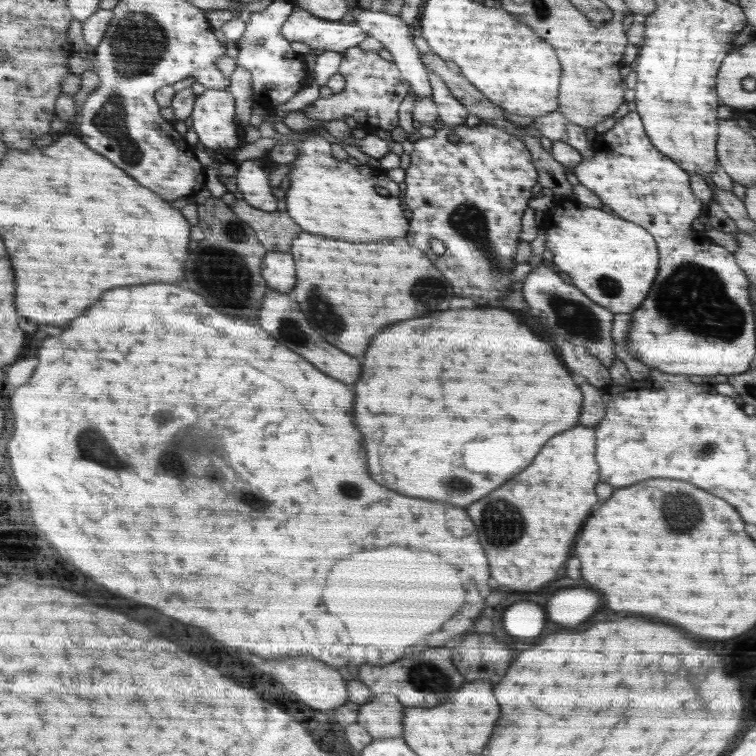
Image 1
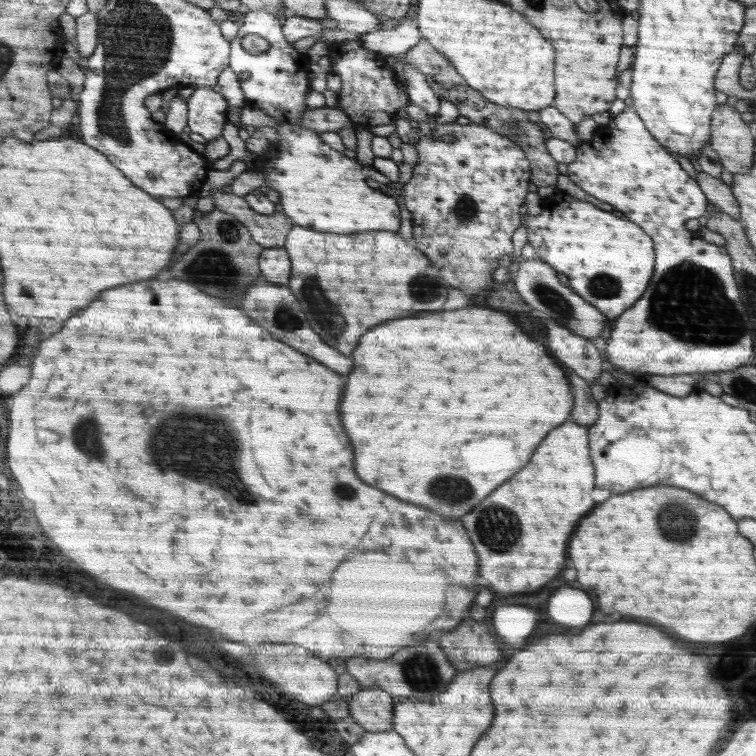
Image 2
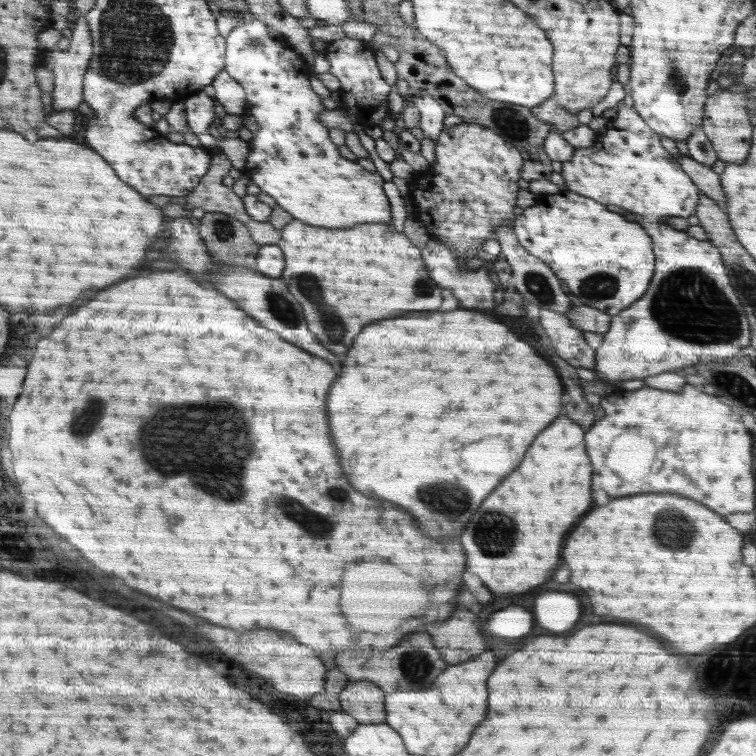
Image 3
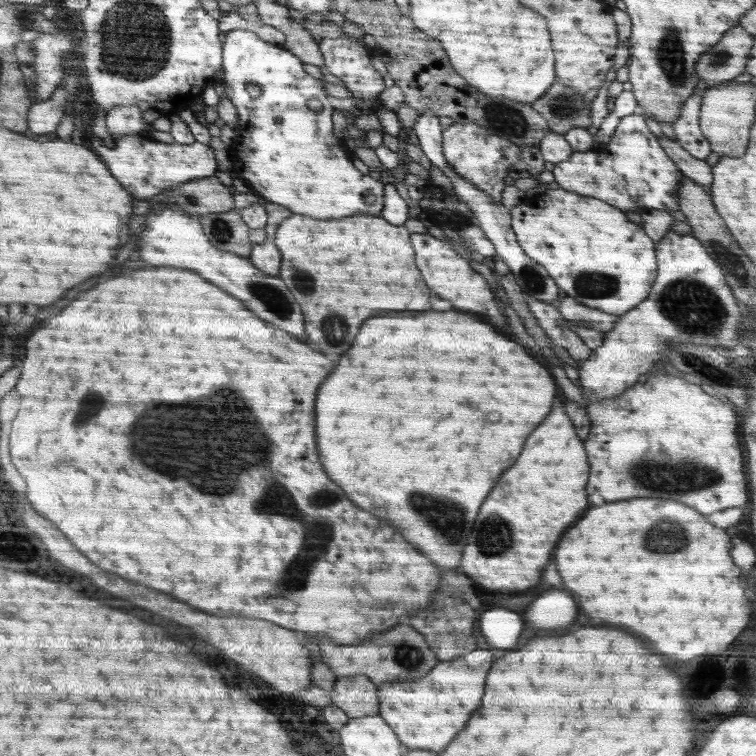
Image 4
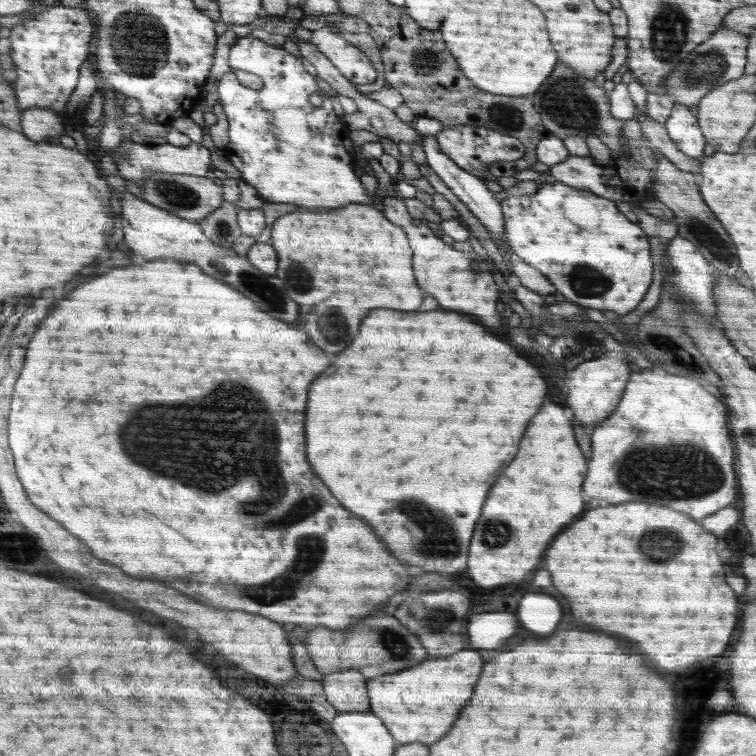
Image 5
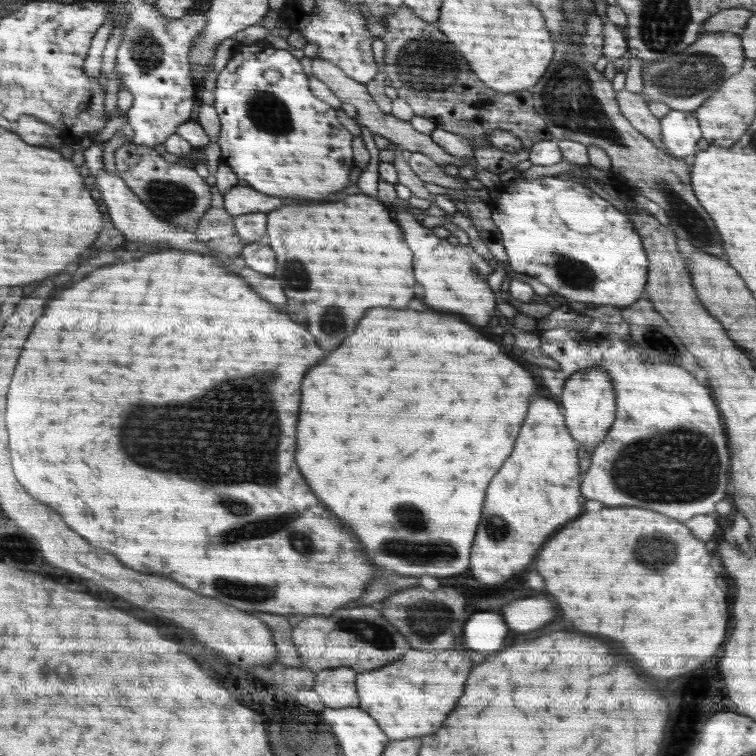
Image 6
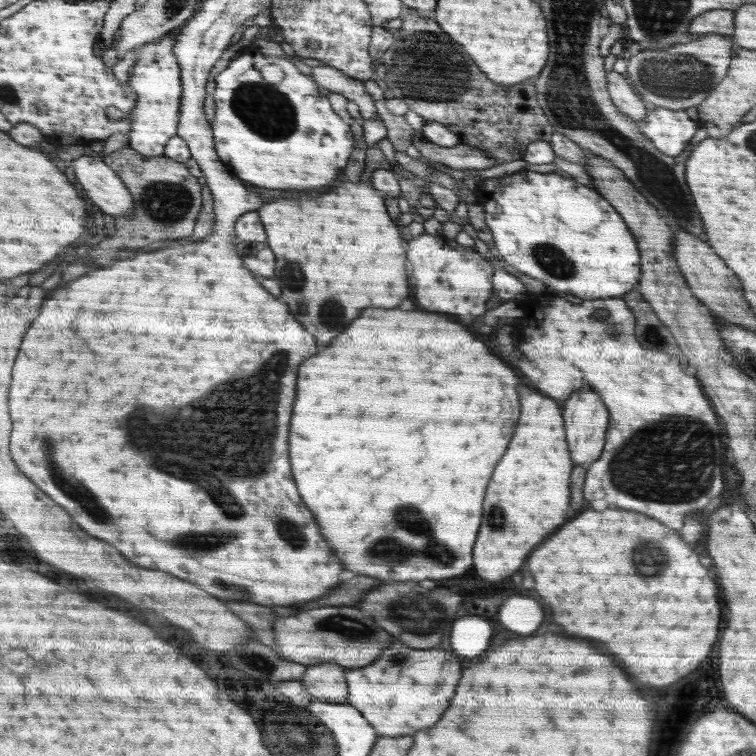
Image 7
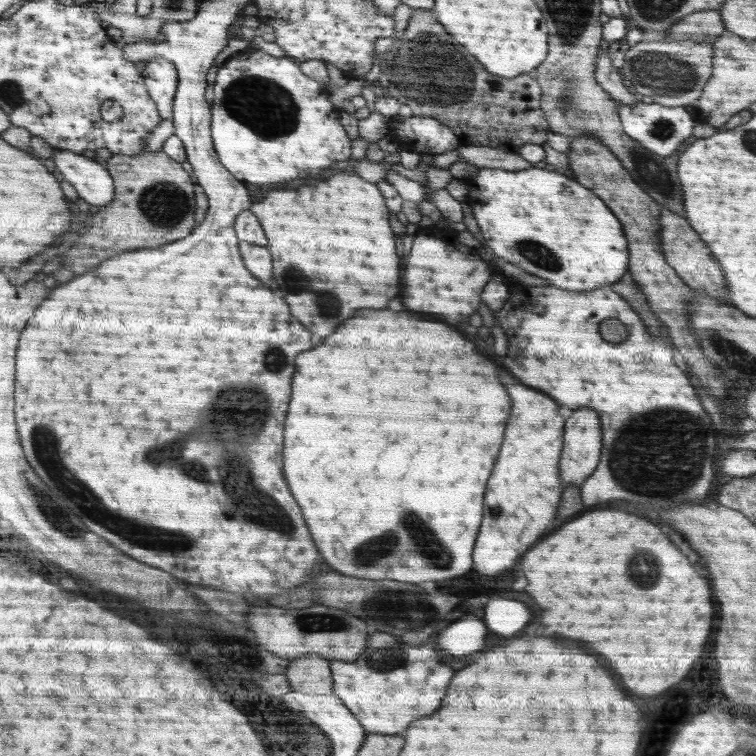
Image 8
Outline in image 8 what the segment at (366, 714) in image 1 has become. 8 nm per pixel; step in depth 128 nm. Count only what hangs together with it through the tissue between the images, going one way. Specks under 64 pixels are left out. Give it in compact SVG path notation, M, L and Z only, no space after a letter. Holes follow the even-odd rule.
M304 655L290 658L285 668L286 678L293 690L302 693L333 694L335 686L331 662L319 655Z

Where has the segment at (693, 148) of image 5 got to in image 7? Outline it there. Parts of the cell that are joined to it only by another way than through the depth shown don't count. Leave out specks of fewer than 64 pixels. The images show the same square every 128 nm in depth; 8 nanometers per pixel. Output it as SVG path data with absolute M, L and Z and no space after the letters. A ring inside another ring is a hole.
M656 107L653 111L647 110L645 120L638 120L640 133L648 137L652 144L655 145L660 152L668 156L678 156L684 152L686 144L690 142L690 138L696 132L696 122L694 118L690 120L690 116L686 114L686 110L668 110L662 107Z

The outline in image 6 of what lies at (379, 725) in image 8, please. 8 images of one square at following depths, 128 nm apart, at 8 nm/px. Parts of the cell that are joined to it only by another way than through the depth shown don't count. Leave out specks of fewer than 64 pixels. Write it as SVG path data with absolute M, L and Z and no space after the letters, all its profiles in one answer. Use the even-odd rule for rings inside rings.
M411 647L398 660L358 674L355 683L359 707L375 717L391 741L434 734L464 694L464 682L470 670L470 652L424 652ZM428 666L434 666L430 676L426 674Z

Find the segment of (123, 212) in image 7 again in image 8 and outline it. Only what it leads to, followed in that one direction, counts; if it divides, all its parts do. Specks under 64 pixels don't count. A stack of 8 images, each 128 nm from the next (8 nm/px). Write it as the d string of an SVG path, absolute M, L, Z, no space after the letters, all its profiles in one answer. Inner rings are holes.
M60 150L54 154L54 164L74 186L79 198L92 204L95 209L110 204L115 198L111 173L97 160L74 151Z

